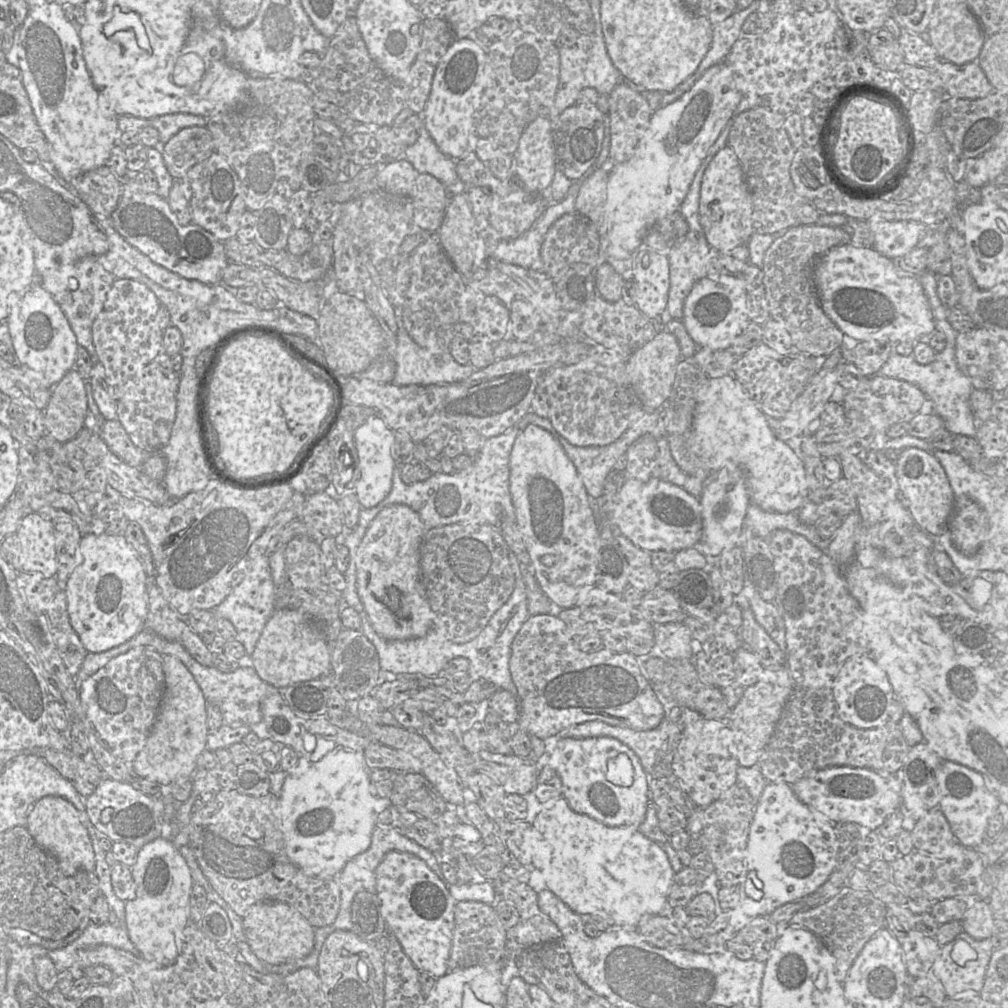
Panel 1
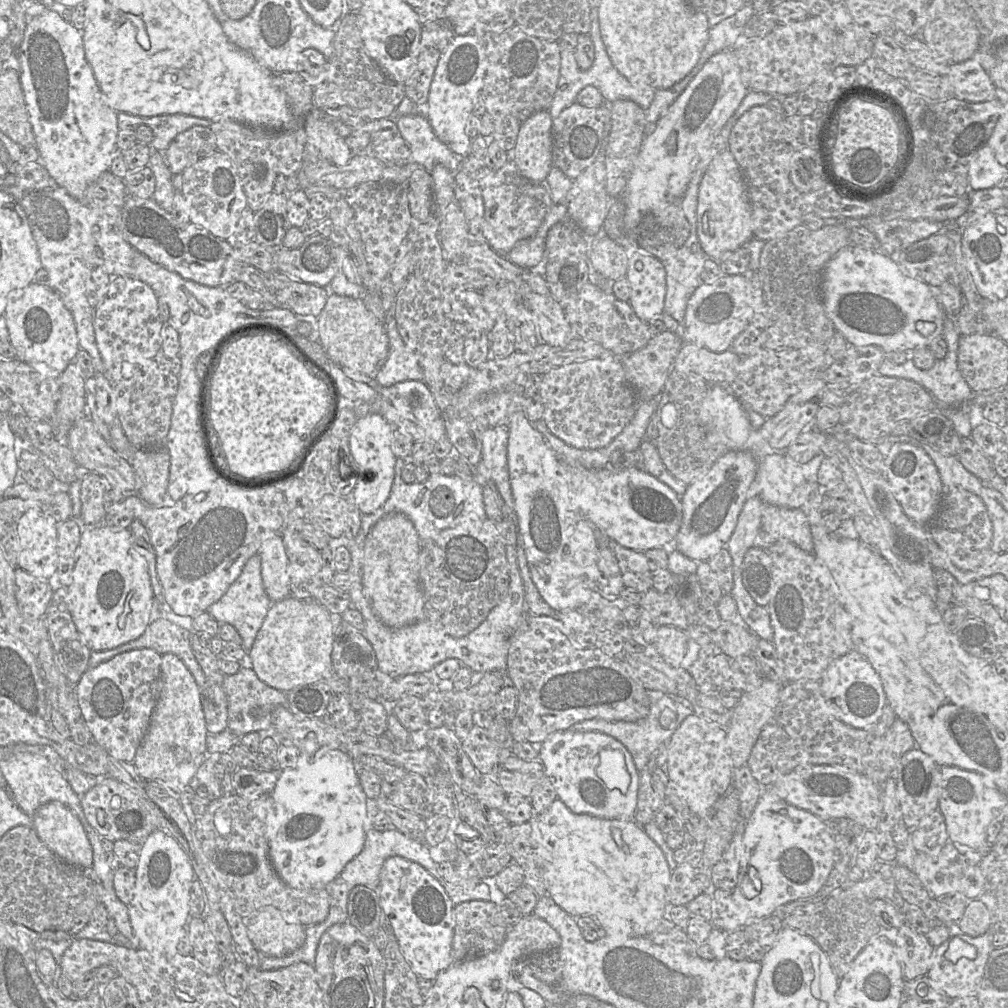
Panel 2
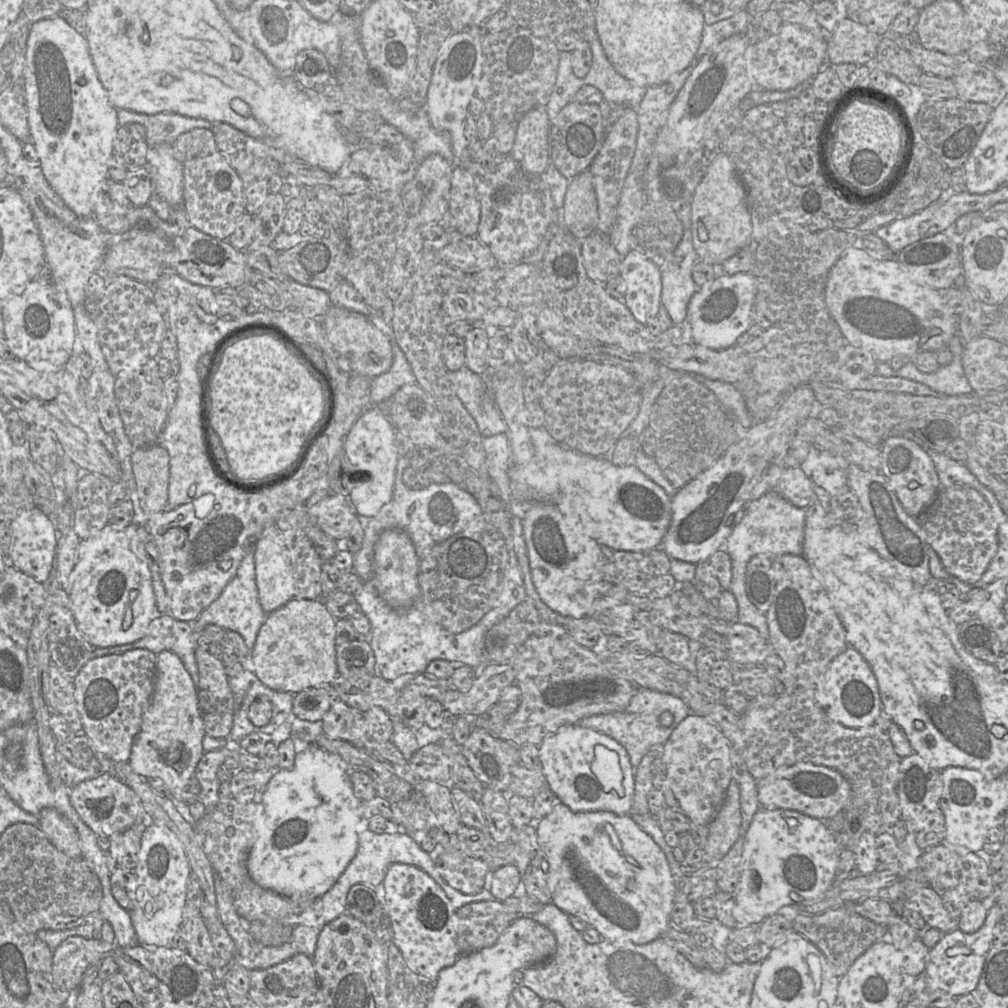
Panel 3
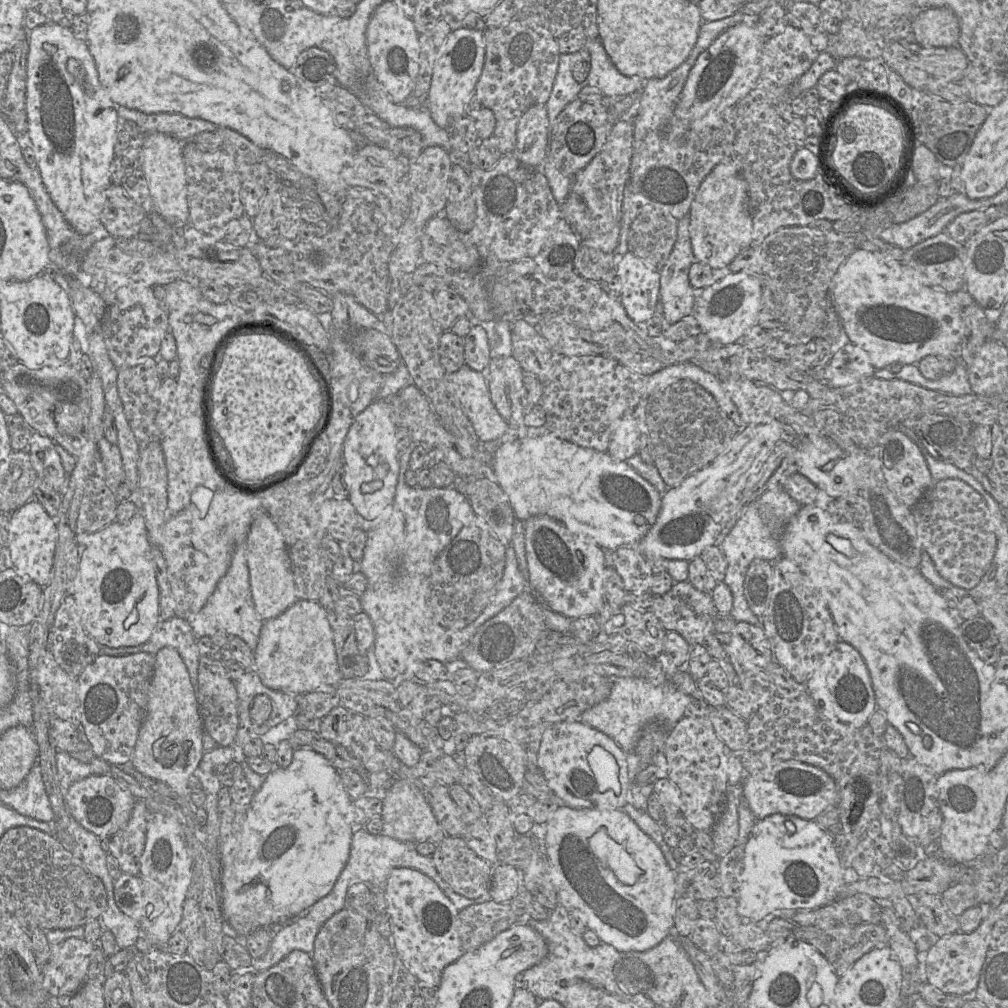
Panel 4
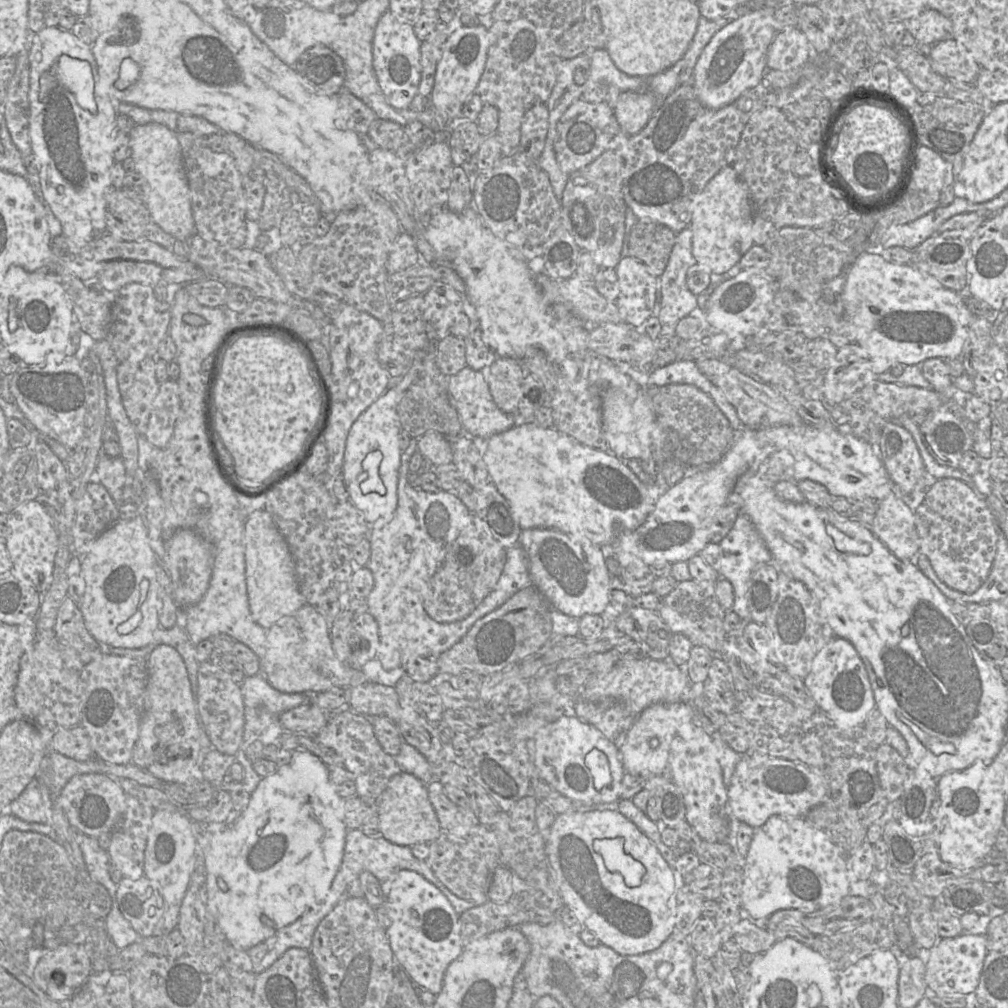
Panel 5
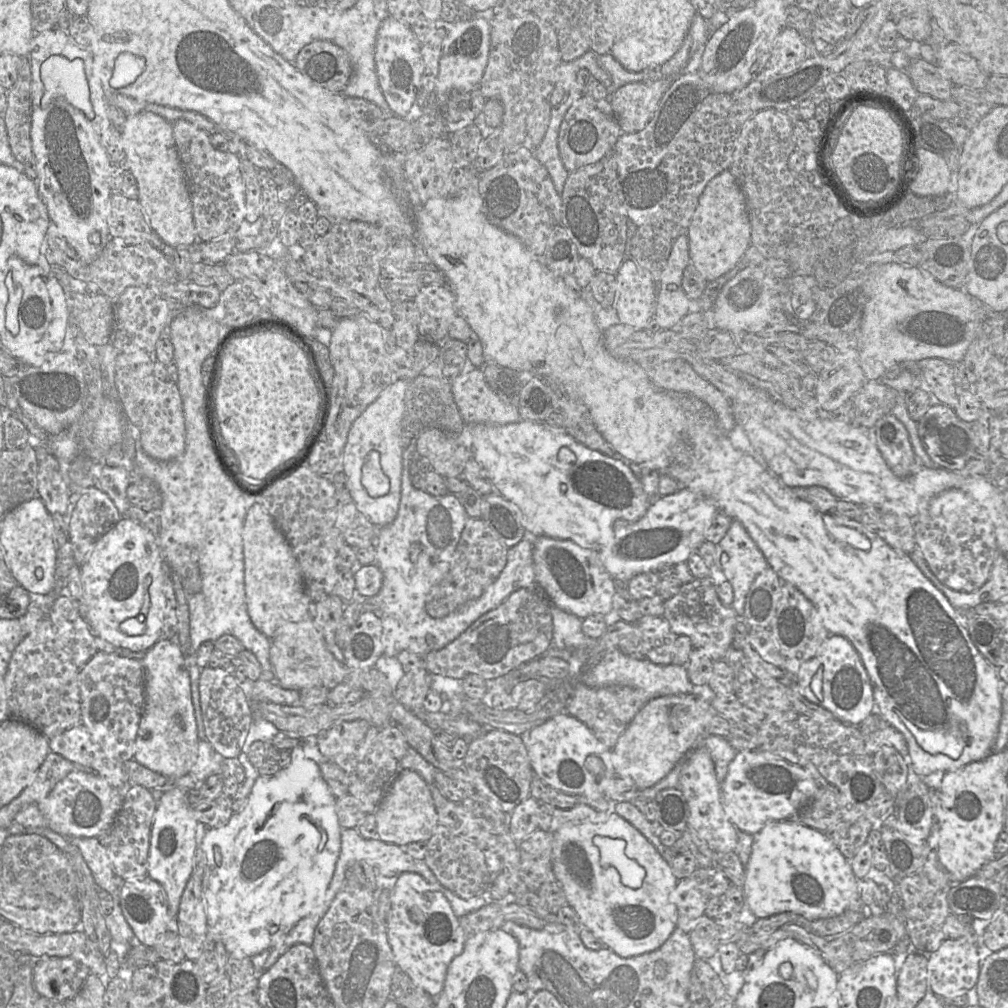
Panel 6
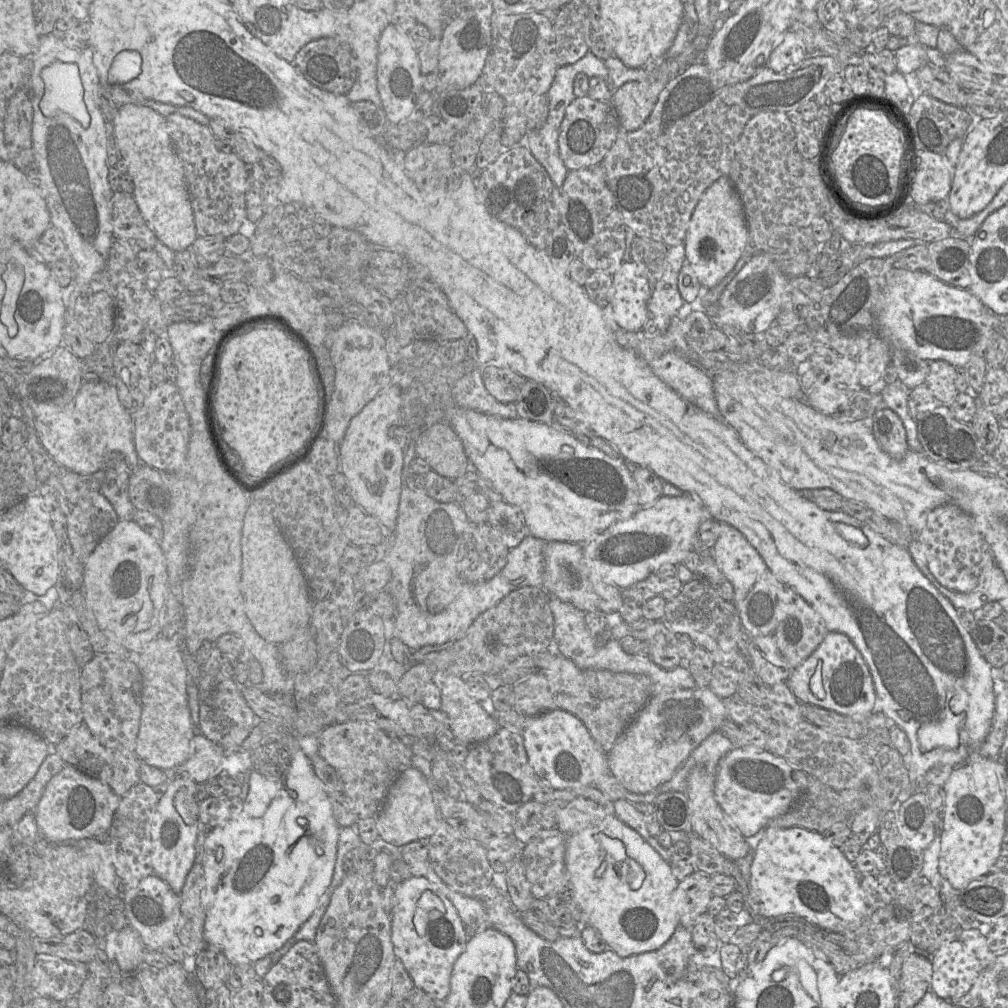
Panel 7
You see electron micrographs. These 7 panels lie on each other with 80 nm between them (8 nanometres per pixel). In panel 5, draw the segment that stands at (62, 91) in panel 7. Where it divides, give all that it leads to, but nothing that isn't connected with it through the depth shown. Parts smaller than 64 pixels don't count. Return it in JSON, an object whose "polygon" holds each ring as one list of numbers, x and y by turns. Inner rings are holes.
{"polygon":[[61,55,55,64,54,73,59,83,75,96,81,108,92,114,97,112,94,79,87,61]]}

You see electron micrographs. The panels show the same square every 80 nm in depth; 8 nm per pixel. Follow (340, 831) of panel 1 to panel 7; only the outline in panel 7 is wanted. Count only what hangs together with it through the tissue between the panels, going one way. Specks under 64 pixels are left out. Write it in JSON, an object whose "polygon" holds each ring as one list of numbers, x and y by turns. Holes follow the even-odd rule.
{"polygon":[[291,729,282,732,286,734,286,750,292,759,289,770,277,780,268,780,252,770,241,813,210,829,204,842,204,939,218,947,231,965,254,964,281,948,311,916,334,872,340,827,333,817,329,794,300,749,298,736,290,735]]}

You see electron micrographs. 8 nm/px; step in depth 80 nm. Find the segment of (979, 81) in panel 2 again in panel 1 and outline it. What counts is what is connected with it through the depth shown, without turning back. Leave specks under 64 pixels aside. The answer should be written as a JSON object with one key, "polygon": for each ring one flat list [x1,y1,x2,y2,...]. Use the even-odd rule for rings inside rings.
{"polygon":[[940,60,936,73,942,81,943,98,978,99,994,91,977,61,956,65]]}

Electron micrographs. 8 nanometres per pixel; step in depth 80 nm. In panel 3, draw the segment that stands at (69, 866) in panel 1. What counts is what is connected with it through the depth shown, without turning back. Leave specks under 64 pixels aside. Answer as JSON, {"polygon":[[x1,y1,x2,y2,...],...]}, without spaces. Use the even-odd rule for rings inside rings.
{"polygon":[[55,808,42,809,38,827,58,850,72,858,81,857,77,829]]}

